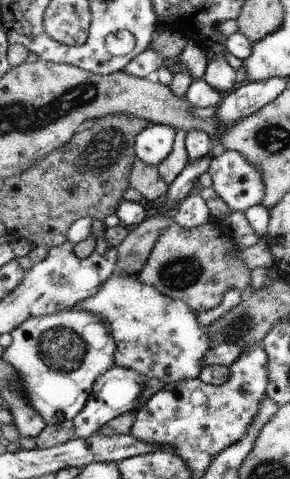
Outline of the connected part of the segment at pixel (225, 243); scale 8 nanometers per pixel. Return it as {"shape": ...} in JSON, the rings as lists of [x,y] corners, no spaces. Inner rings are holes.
{"shape":[[[225,221],[211,222],[185,231],[173,222],[157,239],[145,266],[137,276],[165,296],[189,305],[196,313],[221,304],[222,296],[231,287],[241,292],[251,283],[250,272],[242,259],[243,248],[231,237]]]}

